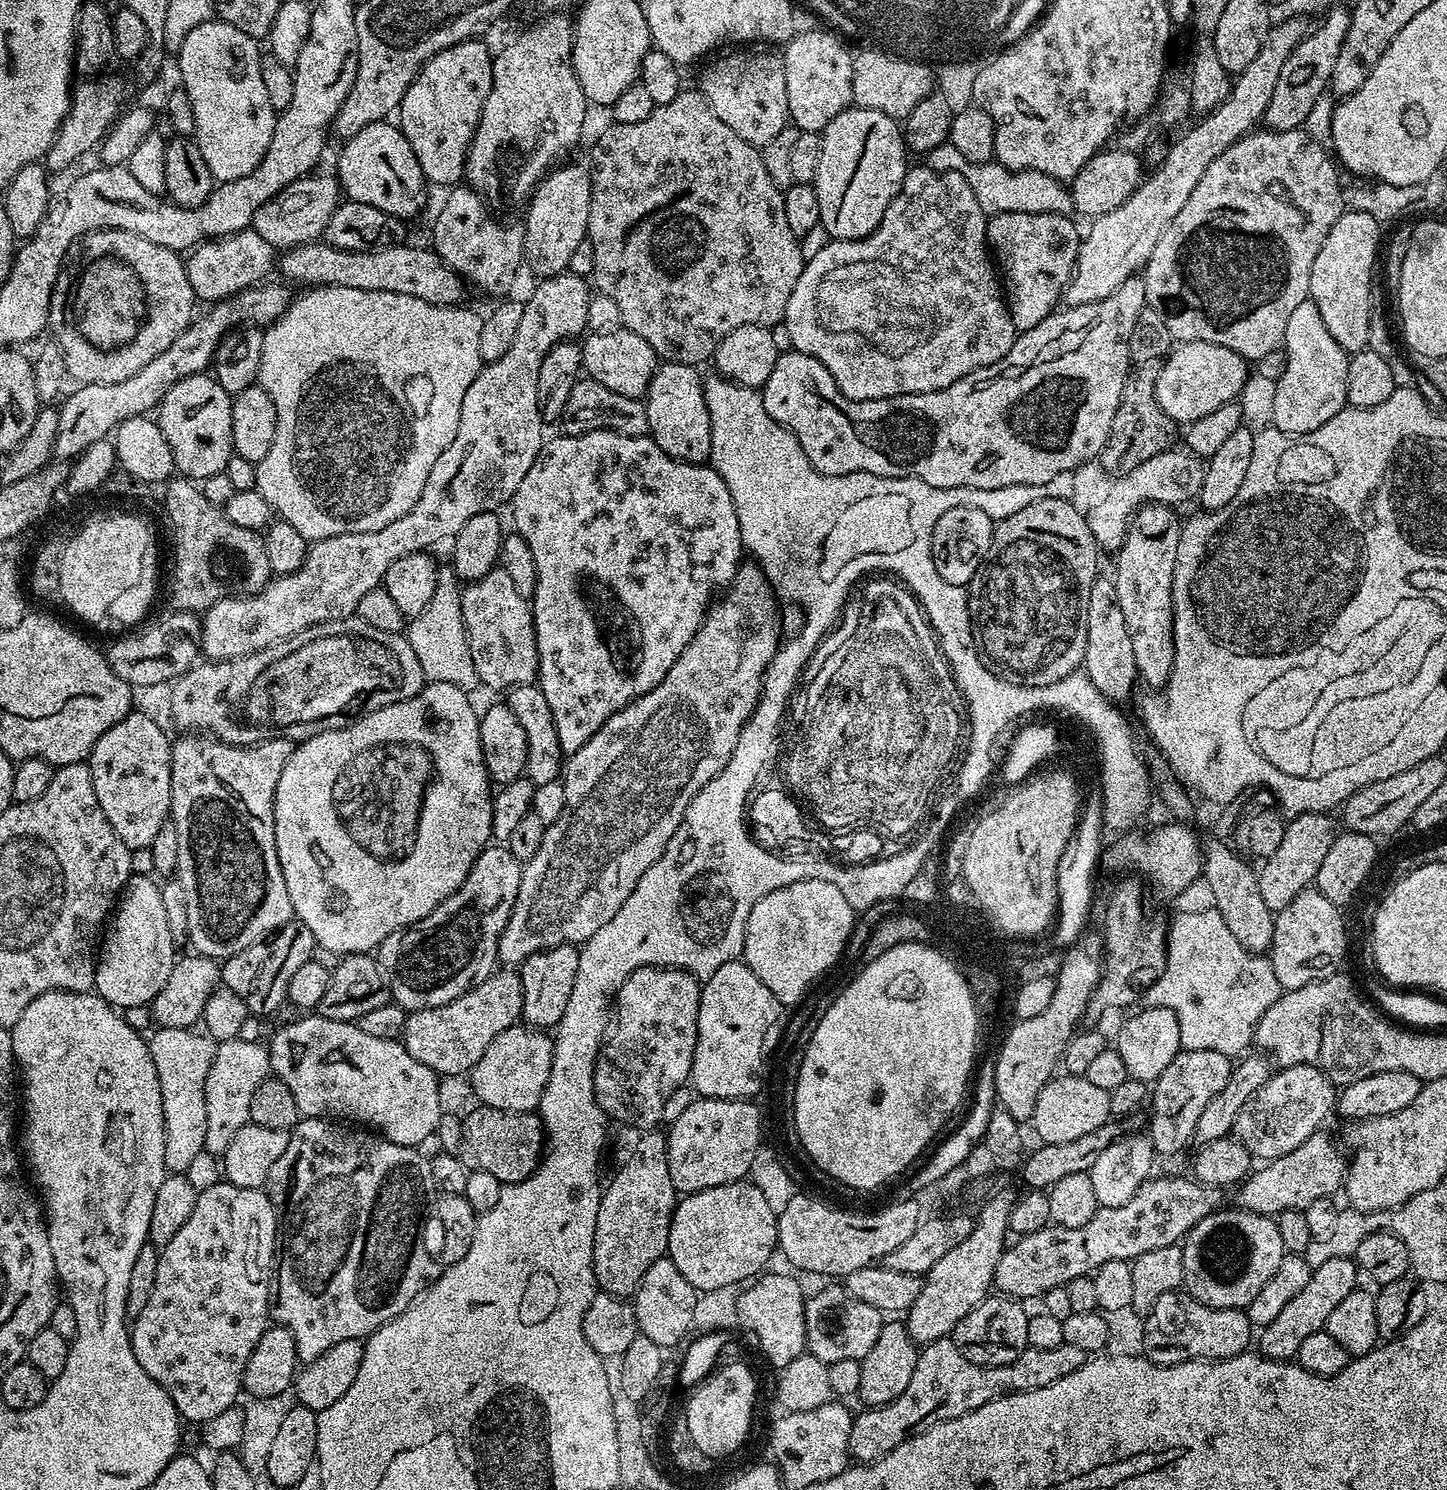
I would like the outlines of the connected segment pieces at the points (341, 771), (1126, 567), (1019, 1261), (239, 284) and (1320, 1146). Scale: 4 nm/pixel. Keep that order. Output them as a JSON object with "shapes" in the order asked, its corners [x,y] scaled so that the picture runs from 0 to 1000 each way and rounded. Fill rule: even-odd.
{"shapes":[[[[296,458],[293,462],[281,471],[272,471],[247,482],[242,487],[223,491],[213,497],[208,497],[202,501],[200,511],[195,517],[191,528],[189,543],[189,562],[192,568],[192,579],[195,581],[195,589],[198,589],[198,597],[200,597],[200,605],[204,617],[214,621],[219,634],[236,640],[254,640],[262,637],[263,633],[281,620],[289,619],[297,613],[311,600],[319,595],[325,587],[326,580],[340,564],[341,527],[337,522],[336,511],[333,509],[332,497],[332,481],[323,470],[324,465],[311,458]]],[[[806,338],[789,339],[780,353],[776,366],[770,373],[773,407],[775,407],[775,415],[778,415],[778,423],[781,423],[784,431],[785,450],[796,463],[804,462],[811,447],[810,391],[817,354],[817,346],[813,344],[815,343]]],[[[797,789],[789,793],[778,809],[758,810],[756,817],[753,817],[751,823],[725,823],[704,830],[702,836],[695,837],[692,844],[690,844],[688,864],[695,870],[710,874],[713,870],[721,870],[723,866],[734,864],[742,858],[757,854],[762,847],[782,847],[786,844],[786,842],[815,835],[821,827],[831,820],[831,817],[844,810],[845,803],[844,798],[819,789]]],[[[169,154],[158,158],[152,158],[149,161],[142,161],[132,167],[129,172],[129,179],[131,192],[134,195],[136,202],[149,203],[158,201],[160,199],[176,193],[178,191],[185,189],[192,174],[191,167],[181,160],[181,157]]],[[[913,758],[905,761],[905,764],[903,764],[900,769],[891,772],[891,774],[886,774],[886,777],[871,781],[853,798],[853,810],[881,817],[890,811],[904,812],[906,808],[911,807],[914,803],[925,801],[930,789],[930,776],[926,774],[925,769],[916,760]]]]}

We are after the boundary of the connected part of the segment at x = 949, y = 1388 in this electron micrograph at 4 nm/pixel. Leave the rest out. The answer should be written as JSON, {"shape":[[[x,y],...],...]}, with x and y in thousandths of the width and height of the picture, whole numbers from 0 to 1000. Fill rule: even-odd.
{"shape":[[[657,898],[643,901],[635,905],[632,922],[626,933],[623,933],[618,941],[606,945],[598,944],[594,946],[597,948],[592,947],[589,950],[586,977],[589,981],[603,983],[615,976],[615,973],[623,970],[623,968],[629,964],[643,960],[643,957],[648,957],[648,954],[670,949],[670,946],[676,946],[676,944],[681,944],[681,941],[697,937],[699,934],[711,934],[726,930],[726,928],[731,928],[731,925],[742,922],[742,919],[753,911],[753,908],[746,903],[735,901],[728,903],[728,906],[711,904],[695,917],[676,917],[670,914],[670,911],[668,911]]]}

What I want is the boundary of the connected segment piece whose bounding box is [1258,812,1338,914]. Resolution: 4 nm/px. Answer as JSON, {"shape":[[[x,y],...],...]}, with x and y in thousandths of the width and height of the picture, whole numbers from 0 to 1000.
{"shape":[[[903,545],[899,548],[892,548],[888,552],[886,565],[883,565],[883,570],[878,573],[869,583],[869,597],[872,597],[872,603],[875,608],[880,613],[885,612],[897,600],[900,600],[903,596],[907,595],[911,581],[916,577],[919,568],[925,560],[924,554],[921,554],[921,548],[914,545]]]}

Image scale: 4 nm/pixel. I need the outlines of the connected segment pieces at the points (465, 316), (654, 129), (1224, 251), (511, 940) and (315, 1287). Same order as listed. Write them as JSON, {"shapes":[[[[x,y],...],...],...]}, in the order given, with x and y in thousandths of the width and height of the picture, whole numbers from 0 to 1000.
{"shapes":[[[[218,192],[215,195],[216,196],[205,201],[204,199],[199,207],[189,217],[185,218],[182,223],[178,258],[184,262],[184,264],[187,264],[187,270],[189,270],[191,288],[187,305],[184,305],[184,307],[181,307],[181,310],[177,312],[176,328],[181,332],[181,334],[184,334],[184,337],[187,337],[189,344],[193,348],[200,350],[200,353],[203,353],[203,356],[206,356],[206,358],[209,358],[211,362],[218,364],[231,361],[234,358],[264,356],[270,353],[270,350],[285,343],[292,332],[292,326],[294,326],[294,321],[297,321],[297,315],[300,315],[300,310],[303,310],[305,302],[308,302],[308,299],[314,297],[314,291],[317,291],[319,267],[322,262],[325,262],[325,256],[328,256],[333,246],[330,227],[334,218],[334,212],[326,209],[321,205],[298,204],[283,197],[232,192]]],[[[471,60],[466,68],[454,70],[444,82],[424,83],[422,85],[413,93],[409,99],[409,130],[405,160],[411,165],[408,190],[414,198],[421,199],[427,203],[427,208],[430,208],[431,219],[441,224],[441,227],[446,227],[457,242],[484,246],[486,242],[491,242],[494,240],[495,234],[499,227],[504,224],[504,221],[510,221],[510,219],[516,217],[534,221],[536,217],[540,217],[546,203],[546,197],[549,197],[549,192],[551,192],[551,187],[557,175],[553,167],[553,159],[549,157],[549,154],[546,154],[543,149],[542,130],[538,125],[535,125],[535,119],[532,119],[525,105],[525,99],[516,95],[516,93],[510,93],[510,90],[507,90],[507,87],[504,87],[504,85],[502,85],[496,77],[493,77],[491,68],[483,60]]],[[[900,85],[885,89],[866,87],[858,93],[853,95],[844,105],[839,106],[839,109],[836,109],[836,111],[833,111],[833,117],[831,117],[831,122],[825,125],[825,130],[820,133],[820,138],[814,141],[811,149],[809,149],[809,152],[803,154],[803,160],[800,160],[800,165],[798,165],[798,170],[795,170],[793,177],[789,181],[793,206],[800,208],[800,211],[806,213],[806,219],[809,219],[811,229],[836,230],[842,232],[847,232],[847,235],[853,235],[853,238],[859,239],[862,243],[867,243],[872,240],[872,238],[878,238],[878,235],[887,232],[889,216],[891,216],[891,211],[900,202],[905,201],[905,181],[908,181],[908,173],[911,173],[911,168],[914,168],[914,162],[916,162],[916,157],[919,157],[919,152],[922,152],[922,149],[925,149],[926,144],[930,142],[930,129],[930,127],[926,127],[927,113],[919,102],[918,105],[918,102],[915,99],[917,99],[907,93]]],[[[522,377],[512,378],[511,383],[509,383],[509,389],[487,411],[487,417],[484,417],[484,421],[480,426],[480,428],[477,428],[477,434],[474,434],[474,436],[471,436],[469,444],[466,444],[466,447],[463,447],[460,455],[457,455],[457,458],[455,460],[452,460],[452,463],[444,466],[440,470],[435,470],[432,475],[427,477],[422,482],[419,482],[419,485],[415,488],[413,493],[411,493],[411,495],[408,495],[408,498],[405,498],[405,501],[402,501],[392,508],[388,515],[388,526],[391,530],[391,544],[388,546],[388,549],[386,549],[386,552],[377,555],[375,568],[372,568],[372,573],[369,573],[369,576],[366,576],[361,581],[359,587],[359,599],[357,603],[357,607],[354,609],[354,613],[348,623],[348,626],[346,628],[344,644],[346,648],[358,648],[364,642],[375,639],[377,636],[385,636],[389,634],[403,635],[408,628],[413,627],[413,623],[415,621],[419,621],[419,619],[422,619],[422,616],[424,616],[424,613],[427,613],[430,605],[433,605],[433,603],[435,603],[438,595],[441,595],[441,589],[444,589],[444,587],[446,587],[446,584],[449,584],[449,581],[452,581],[452,579],[455,579],[455,576],[457,576],[466,557],[469,557],[469,554],[474,546],[474,541],[477,541],[480,533],[482,533],[482,530],[485,530],[485,528],[488,528],[488,525],[493,523],[500,516],[502,511],[504,511],[504,509],[507,506],[507,501],[510,501],[510,495],[524,474],[525,464],[528,462],[528,452],[540,432],[539,411],[536,409],[536,405],[538,406],[538,401],[534,397],[534,393],[531,392],[531,389],[528,387],[525,379]]],[[[210,750],[201,758],[198,774],[195,774],[195,777],[192,777],[191,781],[191,785],[200,784],[202,790],[200,791],[199,795],[196,792],[191,795],[192,799],[196,800],[199,797],[199,801],[196,803],[196,811],[195,808],[195,813],[192,816],[192,848],[189,851],[189,872],[187,875],[187,883],[193,891],[199,891],[200,895],[203,897],[205,913],[212,914],[220,911],[220,909],[225,909],[225,906],[228,906],[228,903],[234,903],[234,901],[251,900],[258,894],[261,893],[265,889],[281,880],[285,872],[293,866],[297,858],[302,856],[303,848],[299,841],[298,843],[290,836],[290,821],[293,819],[293,813],[295,811],[296,813],[297,803],[300,800],[298,778],[295,775],[293,777],[290,772],[290,770],[284,770],[273,768],[256,758],[238,756],[227,750]]]]}

